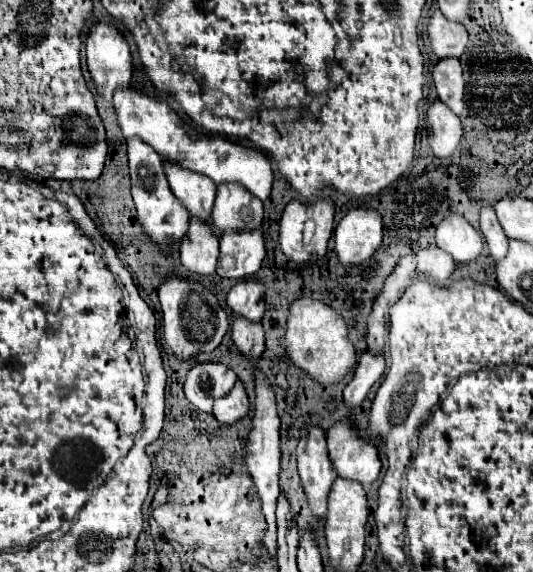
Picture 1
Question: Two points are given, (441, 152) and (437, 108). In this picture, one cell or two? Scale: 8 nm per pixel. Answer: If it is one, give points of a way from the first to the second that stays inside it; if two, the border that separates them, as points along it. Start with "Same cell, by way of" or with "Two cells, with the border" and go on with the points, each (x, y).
Same cell, by way of (449, 135)

